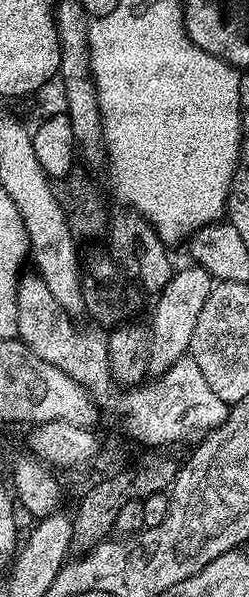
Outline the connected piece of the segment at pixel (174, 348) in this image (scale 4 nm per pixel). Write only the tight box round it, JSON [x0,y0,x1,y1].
[147,263,211,375]

